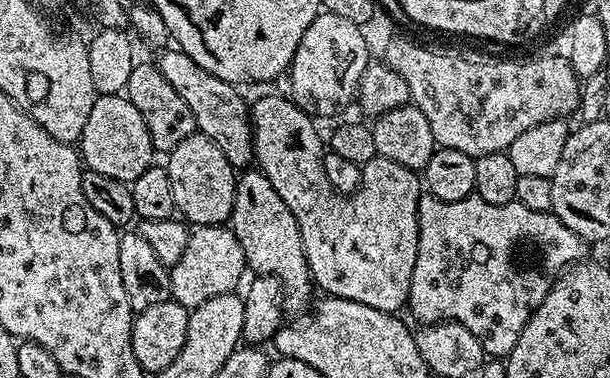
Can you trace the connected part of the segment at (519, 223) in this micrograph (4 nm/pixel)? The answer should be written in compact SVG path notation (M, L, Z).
M423 193L422 199L418 202L418 251L416 252L416 268L412 268L412 284L410 285L410 300L408 310L414 313L418 324L437 324L439 322L459 322L480 340L480 344L486 349L487 355L498 357L498 360L505 359L507 354L512 352L524 324L532 316L532 312L548 296L548 292L554 286L554 281L562 275L567 266L583 261L587 257L587 243L583 242L576 232L569 230L565 224L551 211L532 212L532 208L524 208L524 204L512 201L508 204L488 204L488 200L477 196L471 196L464 200L452 200L445 202L430 193Z

